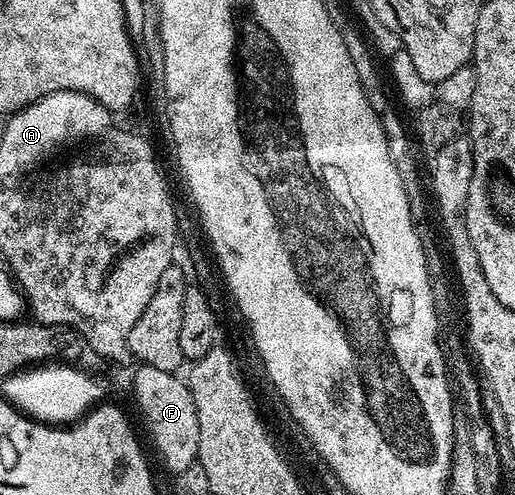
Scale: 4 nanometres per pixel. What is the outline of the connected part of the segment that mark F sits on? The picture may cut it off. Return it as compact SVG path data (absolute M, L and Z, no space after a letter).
M141 364L138 372L133 376L133 396L137 399L137 408L145 419L145 428L165 463L169 474L176 474L187 470L187 466L198 463L197 451L199 450L199 414L195 410L195 398L191 394L188 383L180 380L180 375L168 372L167 370L155 370L155 366Z

